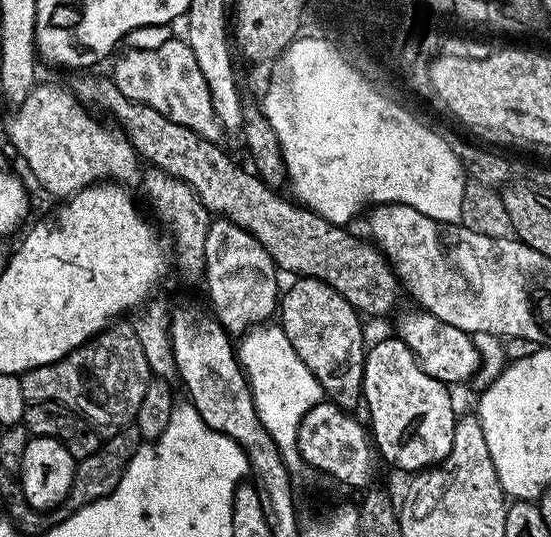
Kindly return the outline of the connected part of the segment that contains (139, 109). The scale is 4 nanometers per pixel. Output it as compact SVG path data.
M81 75L71 88L86 106L98 105L105 113L114 117L116 124L123 130L125 138L129 140L138 158L142 162L150 163L154 168L162 169L163 172L177 177L180 181L188 183L197 193L197 197L209 210L210 214L220 215L224 220L233 221L239 227L243 227L253 237L263 243L263 247L271 255L278 270L282 274L293 273L297 277L314 277L328 283L332 289L339 291L347 303L357 310L358 314L369 317L381 317L384 313L392 314L398 308L397 285L399 289L399 278L393 272L393 266L389 264L384 253L373 244L372 240L357 241L353 233L348 233L348 228L340 224L328 221L320 217L312 209L306 209L300 203L294 203L288 196L280 197L276 188L270 187L260 177L240 169L227 154L220 148L216 141L208 141L203 135L191 131L191 127L183 127L183 123L175 123L175 119L167 119L167 115L159 115L155 107L147 107L138 101L131 101L123 91L108 76L89 77L93 75Z

